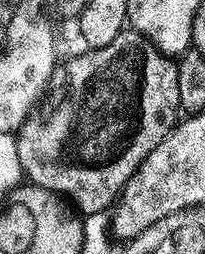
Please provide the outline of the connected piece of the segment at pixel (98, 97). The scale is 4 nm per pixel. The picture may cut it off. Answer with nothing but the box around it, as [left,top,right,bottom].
[16,31,181,215]

